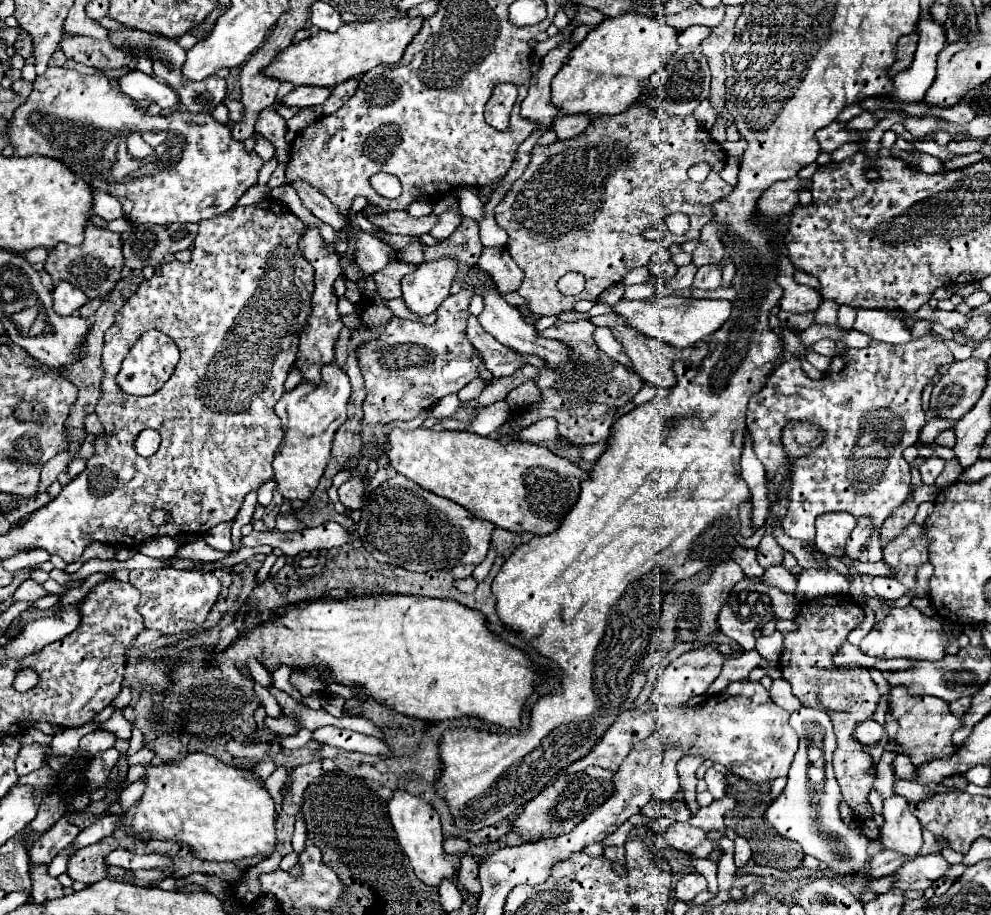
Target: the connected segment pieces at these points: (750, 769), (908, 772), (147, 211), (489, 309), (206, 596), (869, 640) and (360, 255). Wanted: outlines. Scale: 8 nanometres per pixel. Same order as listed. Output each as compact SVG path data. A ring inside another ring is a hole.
M742 680L736 684L730 684L722 694L706 698L702 704L688 708L686 712L682 708L652 708L650 712L638 712L638 710L626 710L622 712L616 722L608 728L608 732L602 736L602 740L592 748L592 752L570 764L564 774L568 772L578 772L584 770L586 766L600 766L600 768L608 768L608 770L618 770L618 766L622 764L622 760L628 756L628 752L632 750L632 746L644 738L648 738L654 730L662 730L662 744L664 748L682 748L684 754L696 754L696 756L704 756L716 764L722 764L724 768L728 768L732 774L762 784L762 782L772 782L778 776L786 776L792 764L792 758L798 750L798 734L796 730L792 730L792 726L788 724L790 714L786 710L782 710L778 704L774 704L774 700L770 698L768 690L762 684L752 684L750 680Z
M898 754L898 756L892 760L892 764L894 764L894 770L896 770L896 776L898 776L898 778L914 780L914 776L916 776L916 768L912 766L912 762L910 762L904 754Z
M48 68L42 76L36 76L36 80L34 80L34 90L32 90L32 94L28 96L28 102L22 104L22 106L14 112L14 120L12 120L10 128L12 128L12 130L10 130L10 144L14 146L16 156L40 154L40 156L48 156L48 158L60 160L60 162L66 164L78 178L84 178L84 182L90 182L92 188L98 188L98 190L102 190L102 192L106 192L106 194L112 194L112 196L118 196L118 198L124 196L124 198L132 200L132 202L134 202L134 208L132 208L132 212L130 212L128 218L130 218L130 222L136 224L136 226L138 226L138 224L146 224L146 222L150 222L150 224L162 224L162 226L164 226L164 224L172 224L172 222L200 222L200 220L206 220L206 218L214 218L214 216L218 216L218 214L224 214L224 212L228 212L232 206L236 206L236 202L240 200L240 196L242 196L250 186L256 184L258 172L260 172L262 164L264 164L264 160L262 160L256 152L252 152L252 154L246 152L246 150L244 150L244 144L242 144L242 142L236 142L236 140L232 138L228 124L222 124L222 122L214 120L212 114L192 114L192 112L188 112L188 110L180 110L180 112L174 112L174 114L158 114L158 116L152 116L152 114L148 114L146 108L136 106L136 102L134 102L132 98L128 98L126 94L122 94L120 90L116 90L106 76L84 76L84 74L80 74L80 72L76 72L76 70L68 70L68 68ZM132 132L172 132L172 136L168 138L170 144L166 144L166 146L170 148L170 152L166 150L164 154L158 154L158 150L156 150L156 152L154 152L152 156L148 156L148 158L134 160L134 158L128 154L128 150L126 150L126 142L128 142L128 136L130 136Z
M472 266L472 268L466 272L464 286L472 288L478 296L484 298L484 310L482 310L482 314L478 316L478 322L480 322L482 328L484 328L490 336L494 336L500 344L504 344L504 346L508 346L508 348L512 348L512 350L516 350L516 352L520 352L520 354L538 354L540 358L546 360L546 364L548 364L550 368L556 368L560 362L564 362L564 360L568 360L568 358L572 356L572 350L570 350L568 346L564 346L562 342L552 342L552 340L546 340L546 338L538 336L538 330L536 330L532 324L524 322L524 318L520 316L520 310L514 308L514 306L510 306L510 304L498 294L496 284L492 282L492 278L490 278L488 272L480 270L478 266Z
M174 568L130 570L130 584L140 590L142 598L138 604L138 612L144 618L144 626L160 630L162 634L190 632L202 626L222 590L220 580L212 572L204 574L204 572L188 572Z
M906 606L906 608L892 608L888 616L882 620L882 626L878 630L870 630L860 642L860 648L864 654L870 654L874 658L912 658L912 660L930 660L936 662L944 658L948 646L948 636L942 630L942 624L932 618L924 616L918 608Z
M358 232L354 256L356 256L356 264L364 270L366 276L370 276L370 274L382 270L392 260L392 256L396 256L396 250L372 234Z

